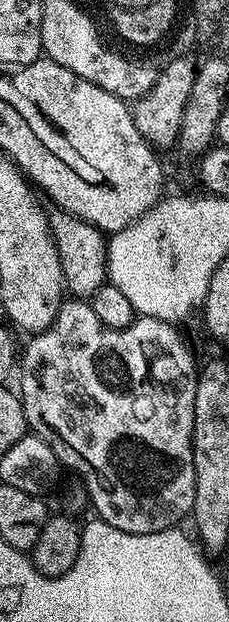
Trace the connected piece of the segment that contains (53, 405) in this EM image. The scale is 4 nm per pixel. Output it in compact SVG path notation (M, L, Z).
M73 297L73 298L70 298L70 300L71 300L71 301L70 301L70 303L69 303L69 300L68 300L68 301L65 301L65 302L62 302L62 305L61 305L61 308L60 308L60 309L59 309L59 313L58 313L58 314L57 314L57 316L56 316L56 317L55 317L55 321L54 321L54 322L53 322L53 324L52 324L52 325L50 325L50 326L49 326L49 327L48 327L48 329L47 329L47 330L45 330L45 331L40 331L40 333L39 333L39 334L37 334L37 335L34 335L34 336L32 336L32 338L30 338L30 339L29 339L29 340L28 340L28 341L29 341L29 342L30 342L30 343L29 343L29 344L27 344L27 345L26 345L26 347L25 347L25 344L24 344L24 347L23 347L23 350L22 350L22 351L21 351L21 352L20 352L20 355L19 355L19 375L20 375L20 371L21 371L21 387L20 387L20 386L19 386L19 394L20 394L20 397L21 397L21 404L22 404L22 405L23 405L23 413L24 413L24 414L25 414L25 422L26 422L26 424L27 424L27 427L28 427L28 430L29 430L29 431L30 431L30 432L32 432L32 434L35 434L35 435L38 435L38 436L39 436L39 437L43 437L43 441L47 441L47 445L51 445L51 449L55 449L55 457L56 457L56 458L57 458L57 460L58 460L58 461L60 461L60 463L61 463L61 465L62 465L62 468L65 468L65 469L68 469L68 470L69 470L69 467L70 467L70 469L71 469L71 470L73 470L73 471L74 471L74 473L75 473L75 474L77 474L77 475L78 475L78 477L79 477L79 478L81 478L81 479L82 479L82 481L83 481L83 482L85 482L85 491L86 491L86 493L87 493L87 494L89 494L89 501L88 501L88 497L87 497L87 503L90 503L90 505L91 505L91 506L93 506L93 507L94 507L94 509L95 509L95 510L97 510L97 511L94 511L94 512L95 512L95 515L96 515L96 518L98 518L98 519L102 519L102 520L103 520L103 521L107 521L107 525L115 525L115 529L123 529L123 533L131 533L131 534L132 534L132 535L146 535L146 534L147 534L147 533L159 533L159 532L160 532L160 531L168 531L168 530L170 530L170 529L173 529L173 528L176 528L176 527L177 527L177 526L178 526L178 524L180 524L180 523L177 523L177 522L179 522L179 521L180 521L180 519L181 519L181 518L183 518L183 517L184 517L184 515L185 515L185 518L186 518L186 516L188 516L188 515L189 515L189 514L190 514L190 512L192 512L192 510L193 510L193 502L194 502L194 501L195 501L195 465L194 465L194 464L193 464L193 406L194 406L194 405L195 405L195 393L196 393L196 392L197 392L197 377L198 377L198 374L199 374L199 363L196 363L196 361L195 361L195 360L193 360L193 351L192 351L192 349L191 349L191 348L189 348L189 347L188 347L188 345L187 345L187 344L185 344L185 339L184 339L184 337L183 337L183 336L181 336L181 335L180 335L180 333L179 333L179 332L177 332L177 331L180 331L180 330L178 330L178 328L177 328L177 327L176 327L176 326L174 326L174 324L172 324L172 323L164 323L164 322L163 322L163 321L159 321L159 320L158 320L158 319L146 319L146 318L144 318L144 317L138 317L138 318L136 318L136 319L134 319L134 321L133 321L133 324L132 324L132 325L131 325L131 326L129 326L129 327L128 327L128 328L127 328L127 329L111 329L111 328L110 328L110 327L108 327L108 326L107 326L107 325L103 325L103 321L99 321L99 317L95 317L95 313L94 313L94 312L93 312L93 309L92 309L92 306L90 306L90 304L89 304L89 303L88 303L88 302L85 302L85 301L82 301L82 300L81 300L81 299L80 299L80 298L77 298L77 297Z

